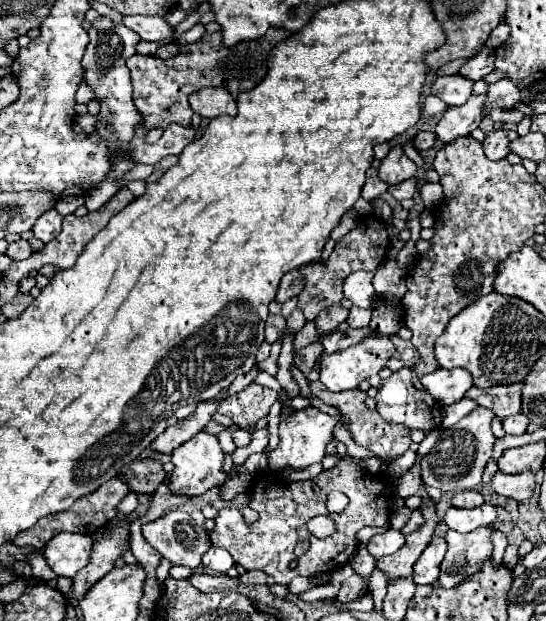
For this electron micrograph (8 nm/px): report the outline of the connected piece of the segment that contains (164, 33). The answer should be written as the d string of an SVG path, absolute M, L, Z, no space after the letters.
M122 17L122 25L132 29L142 41L162 41L166 37L172 37L172 27L162 17Z

